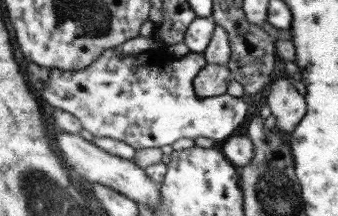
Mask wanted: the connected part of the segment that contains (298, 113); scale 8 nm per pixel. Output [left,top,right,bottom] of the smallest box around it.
[265,77,305,139]

